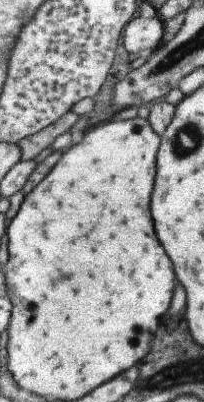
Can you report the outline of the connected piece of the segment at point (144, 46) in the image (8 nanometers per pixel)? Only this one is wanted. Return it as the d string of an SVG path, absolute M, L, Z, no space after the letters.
M136 17L124 32L125 49L130 53L151 54L163 43L165 22L155 17Z

